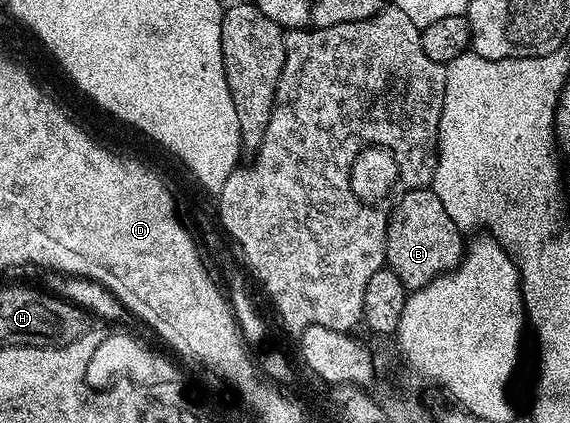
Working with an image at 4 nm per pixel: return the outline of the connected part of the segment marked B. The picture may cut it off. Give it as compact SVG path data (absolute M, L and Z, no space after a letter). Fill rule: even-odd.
M429 187L408 191L407 194L400 196L399 203L401 208L394 215L392 212L389 219L389 230L385 237L385 261L391 270L399 273L406 292L418 291L435 277L445 274L446 271L452 271L461 262L467 243L464 238L461 240L462 229L455 225L455 221L451 221L451 217L447 217L443 201L439 201L439 197L435 197L435 193Z

